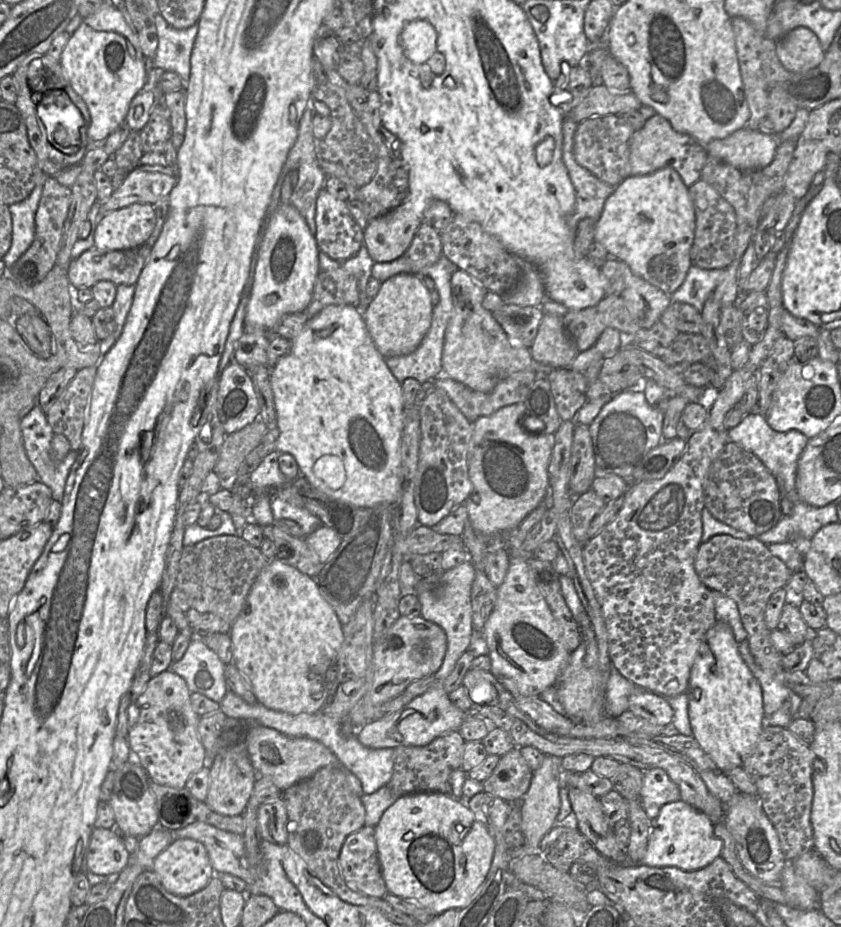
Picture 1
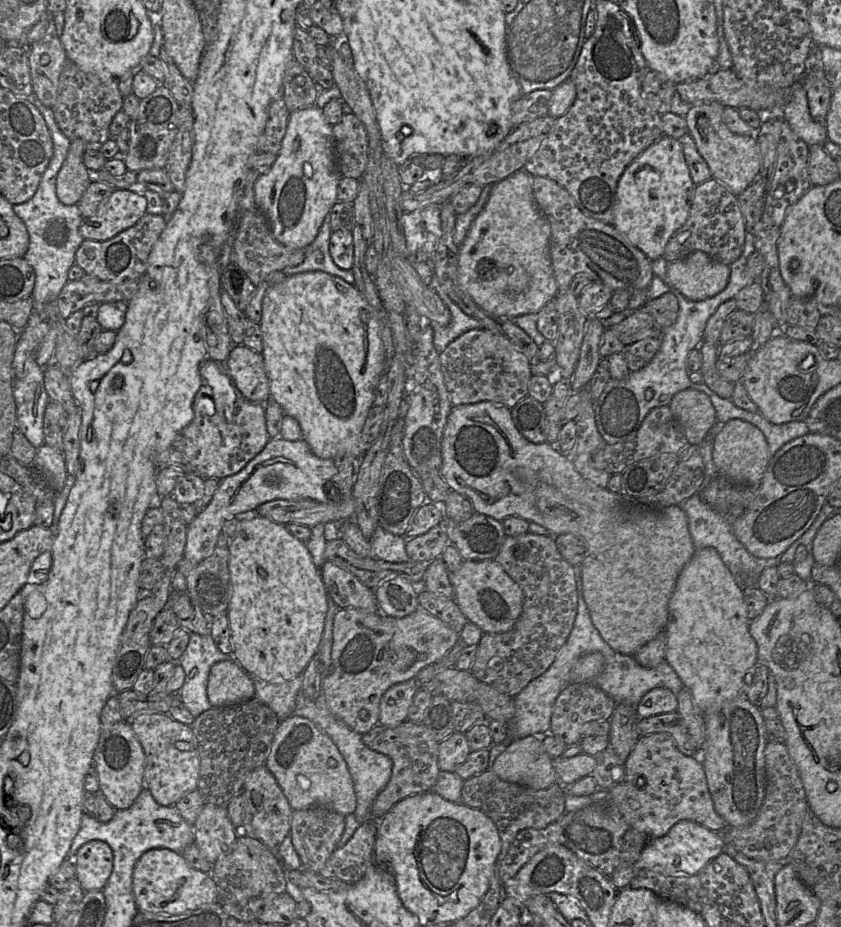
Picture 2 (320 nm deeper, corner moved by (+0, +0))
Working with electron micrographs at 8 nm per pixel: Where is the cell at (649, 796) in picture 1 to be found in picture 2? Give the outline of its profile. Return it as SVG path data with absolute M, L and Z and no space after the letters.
M667 733L640 736L624 763L623 779L607 789L624 820L648 838L666 835L680 820L692 820L722 833L727 824L715 811L699 757L681 753Z

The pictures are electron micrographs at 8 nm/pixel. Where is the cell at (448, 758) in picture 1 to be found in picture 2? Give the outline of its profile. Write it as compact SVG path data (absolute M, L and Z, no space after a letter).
M404 721L396 727L377 724L362 735L362 741L370 749L387 755L392 760L391 778L371 806L372 821L381 820L400 800L414 794L431 791L437 782L440 772L438 766L439 743L422 723Z

